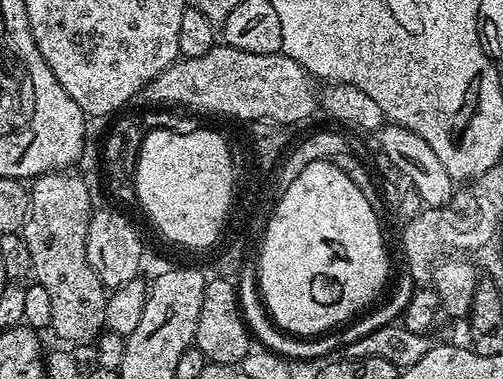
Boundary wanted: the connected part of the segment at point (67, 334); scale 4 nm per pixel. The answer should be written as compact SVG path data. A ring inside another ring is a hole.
M55 171L44 173L33 178L30 190L30 214L20 230L21 237L28 245L29 254L34 264L32 277L48 295L52 295L52 323L50 329L59 337L59 342L74 345L86 345L95 340L103 332L106 324L106 298L108 290L96 275L92 263L88 263L86 240L88 239L88 223L92 212L90 205L90 189L86 181L74 171Z

